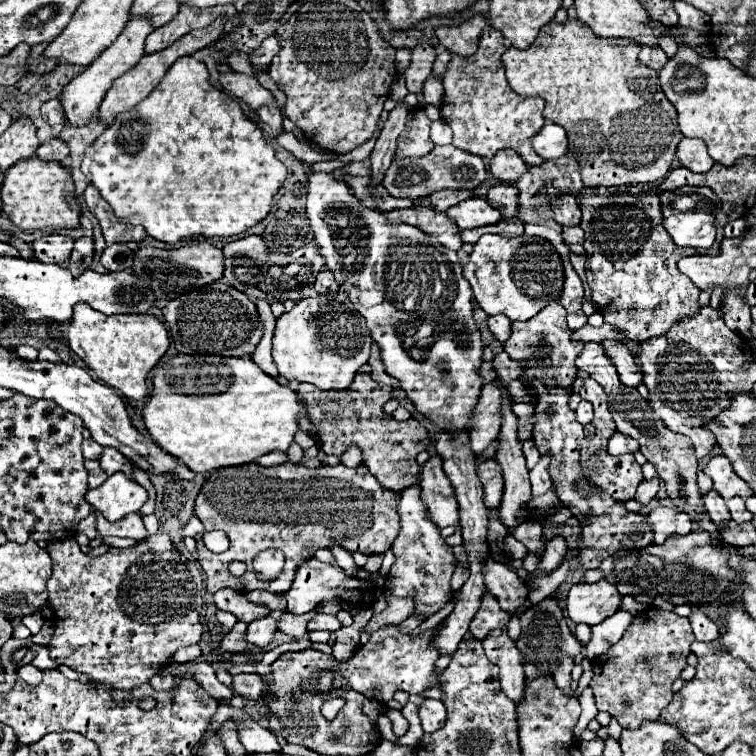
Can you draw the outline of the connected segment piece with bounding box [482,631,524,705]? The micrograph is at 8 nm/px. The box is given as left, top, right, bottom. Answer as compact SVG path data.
M492 631L488 639L484 639L484 651L488 659L500 669L500 685L508 699L516 705L524 699L524 669L522 655L516 643L508 637L506 631Z

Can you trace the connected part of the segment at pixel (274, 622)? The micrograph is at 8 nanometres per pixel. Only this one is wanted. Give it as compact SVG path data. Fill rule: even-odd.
M274 617L258 619L248 625L246 639L256 647L266 647L274 639L276 631L278 631L278 619L274 619Z

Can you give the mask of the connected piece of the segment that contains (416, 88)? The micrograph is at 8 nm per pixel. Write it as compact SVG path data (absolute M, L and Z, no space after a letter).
M422 43L416 45L412 49L412 61L408 65L408 69L404 71L404 79L406 79L406 87L410 93L420 93L422 85L426 81L426 77L432 73L432 63L434 63L436 51L430 43Z

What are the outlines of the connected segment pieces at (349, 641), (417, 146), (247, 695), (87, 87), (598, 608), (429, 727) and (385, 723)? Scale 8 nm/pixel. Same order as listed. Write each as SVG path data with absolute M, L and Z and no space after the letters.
M364 607L358 611L358 615L354 617L354 621L350 627L342 627L336 631L336 641L332 645L332 657L342 661L348 659L360 645L360 633L364 631L364 627L368 625L370 617L373 617L372 607Z
M424 109L416 111L414 117L406 123L400 143L396 149L396 159L406 159L406 157L424 157L430 153L434 147L430 139L430 121L424 115Z
M240 673L233 677L232 687L240 697L244 697L248 701L256 701L256 699L260 699L260 695L264 691L266 681L258 673Z
M132 17L126 27L122 29L122 33L118 35L118 39L104 49L82 73L78 73L68 85L64 85L62 95L60 95L60 103L64 109L66 119L70 121L70 125L74 127L84 127L90 123L90 119L94 119L106 91L110 89L110 85L114 83L114 79L118 79L120 75L124 75L134 63L138 63L144 57L144 41L146 37L154 31L154 25L150 23L150 19L146 17Z
M600 579L598 583L578 583L572 585L568 593L568 617L574 623L598 625L606 617L614 615L620 605L620 593L612 583Z
M424 699L418 715L422 721L422 729L426 733L438 731L446 723L446 707L442 701L436 701L436 699Z
M380 715L376 723L378 723L378 729L380 729L380 733L382 733L384 739L388 739L388 741L398 741L398 737L396 737L394 731L392 731L392 723L390 723L384 715Z

